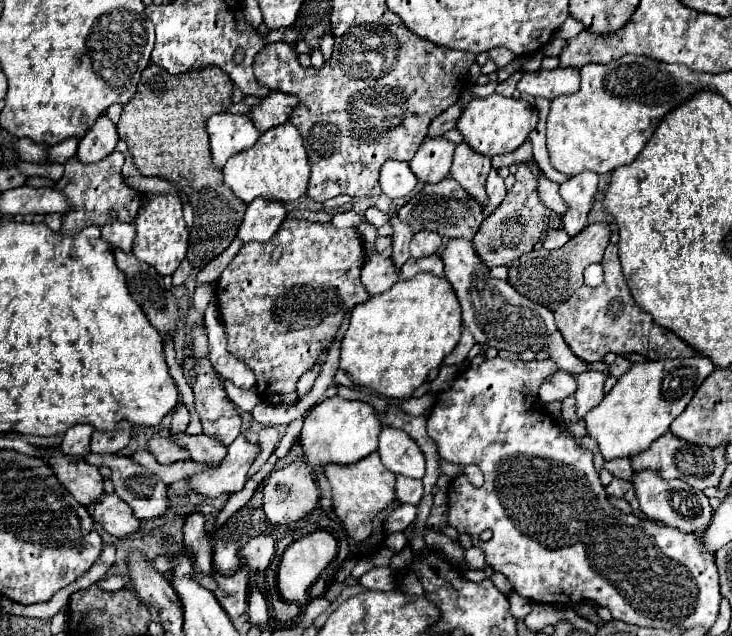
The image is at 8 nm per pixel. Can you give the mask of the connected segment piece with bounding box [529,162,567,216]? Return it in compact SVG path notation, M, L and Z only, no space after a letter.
M529 162L529 168L535 172L535 176L539 178L539 194L541 194L541 200L549 206L549 208L553 208L557 214L565 214L567 212L567 204L563 202L563 198L559 196L559 184L555 184L555 182L551 182L551 180L547 180L541 172L539 172L539 166L537 166L537 162Z

